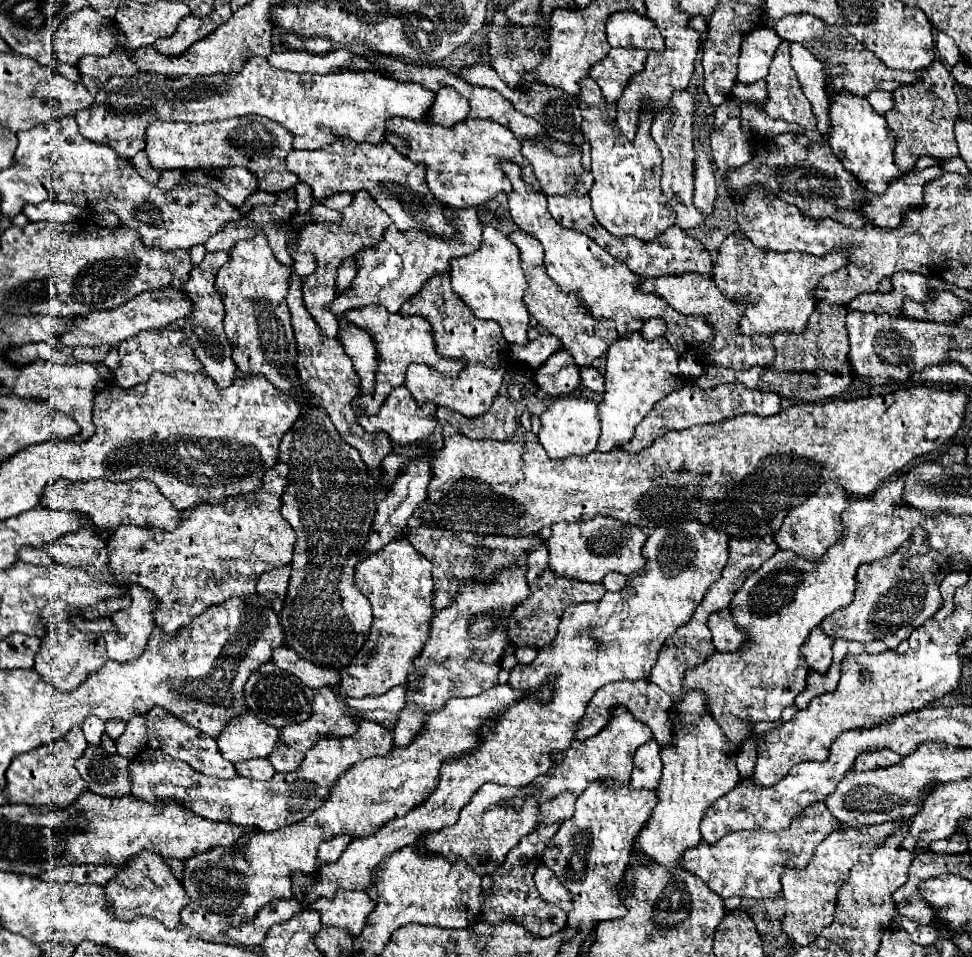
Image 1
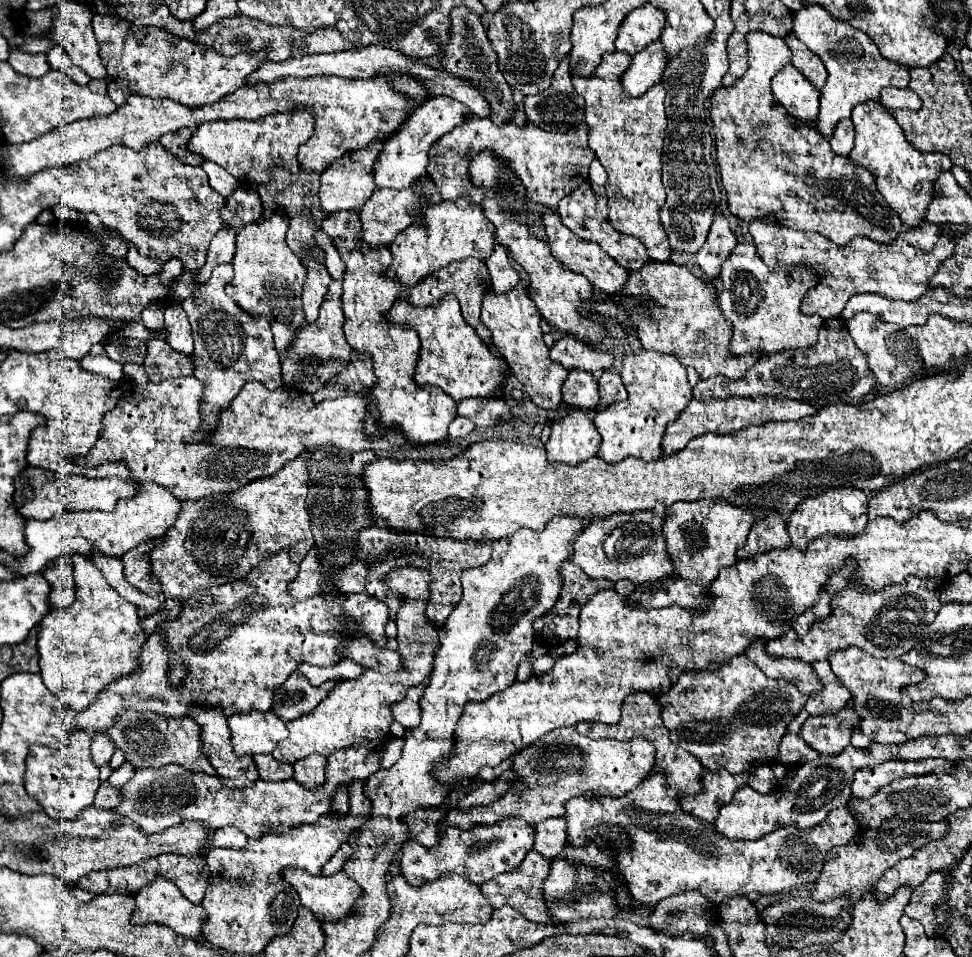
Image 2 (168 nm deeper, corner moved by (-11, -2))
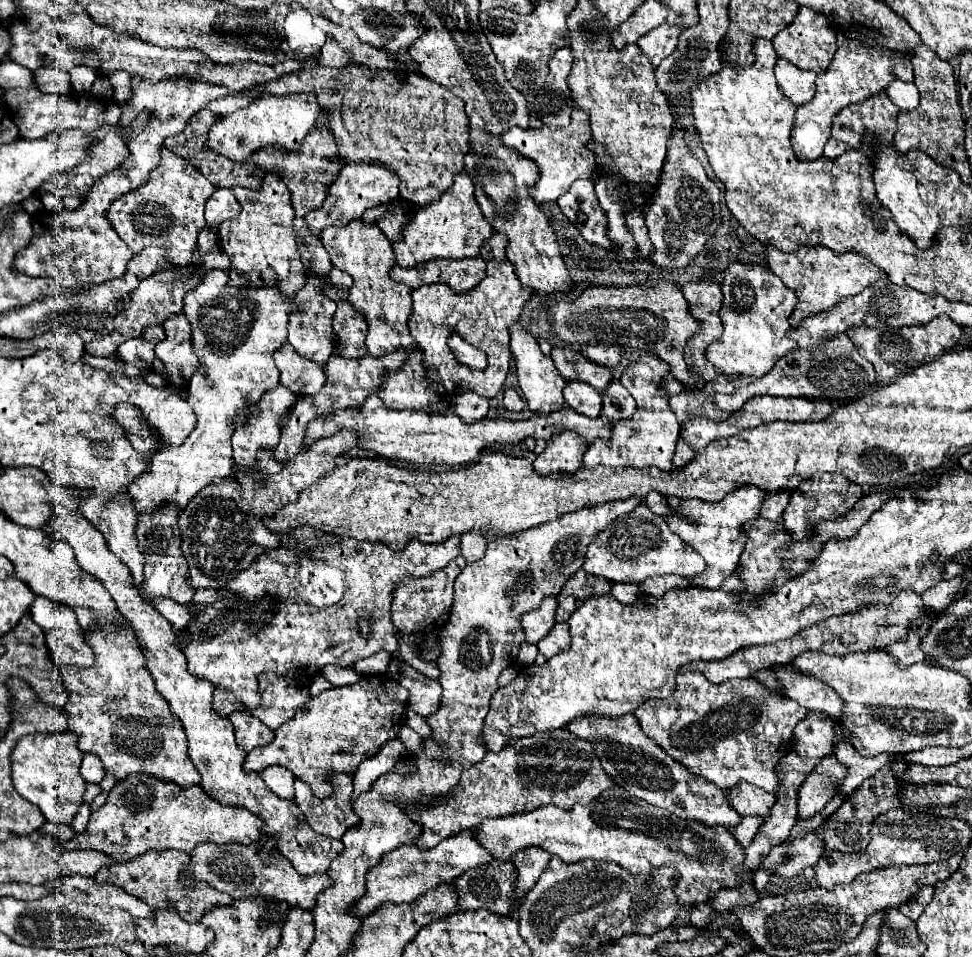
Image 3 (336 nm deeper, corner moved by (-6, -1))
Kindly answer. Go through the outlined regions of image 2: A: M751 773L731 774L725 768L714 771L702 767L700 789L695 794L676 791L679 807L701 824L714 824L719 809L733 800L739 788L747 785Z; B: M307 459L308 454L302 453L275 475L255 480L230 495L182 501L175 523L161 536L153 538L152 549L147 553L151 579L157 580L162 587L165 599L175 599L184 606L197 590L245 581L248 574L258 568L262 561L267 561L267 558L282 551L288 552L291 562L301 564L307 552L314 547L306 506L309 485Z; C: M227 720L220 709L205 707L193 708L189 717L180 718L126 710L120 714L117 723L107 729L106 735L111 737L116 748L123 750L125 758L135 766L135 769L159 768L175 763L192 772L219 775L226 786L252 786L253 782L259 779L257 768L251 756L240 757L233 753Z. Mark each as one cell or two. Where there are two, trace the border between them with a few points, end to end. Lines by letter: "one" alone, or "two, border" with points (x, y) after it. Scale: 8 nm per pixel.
A: one
B: one
C: two, border (189, 717), (199, 726), (202, 750), (210, 760), (216, 774)

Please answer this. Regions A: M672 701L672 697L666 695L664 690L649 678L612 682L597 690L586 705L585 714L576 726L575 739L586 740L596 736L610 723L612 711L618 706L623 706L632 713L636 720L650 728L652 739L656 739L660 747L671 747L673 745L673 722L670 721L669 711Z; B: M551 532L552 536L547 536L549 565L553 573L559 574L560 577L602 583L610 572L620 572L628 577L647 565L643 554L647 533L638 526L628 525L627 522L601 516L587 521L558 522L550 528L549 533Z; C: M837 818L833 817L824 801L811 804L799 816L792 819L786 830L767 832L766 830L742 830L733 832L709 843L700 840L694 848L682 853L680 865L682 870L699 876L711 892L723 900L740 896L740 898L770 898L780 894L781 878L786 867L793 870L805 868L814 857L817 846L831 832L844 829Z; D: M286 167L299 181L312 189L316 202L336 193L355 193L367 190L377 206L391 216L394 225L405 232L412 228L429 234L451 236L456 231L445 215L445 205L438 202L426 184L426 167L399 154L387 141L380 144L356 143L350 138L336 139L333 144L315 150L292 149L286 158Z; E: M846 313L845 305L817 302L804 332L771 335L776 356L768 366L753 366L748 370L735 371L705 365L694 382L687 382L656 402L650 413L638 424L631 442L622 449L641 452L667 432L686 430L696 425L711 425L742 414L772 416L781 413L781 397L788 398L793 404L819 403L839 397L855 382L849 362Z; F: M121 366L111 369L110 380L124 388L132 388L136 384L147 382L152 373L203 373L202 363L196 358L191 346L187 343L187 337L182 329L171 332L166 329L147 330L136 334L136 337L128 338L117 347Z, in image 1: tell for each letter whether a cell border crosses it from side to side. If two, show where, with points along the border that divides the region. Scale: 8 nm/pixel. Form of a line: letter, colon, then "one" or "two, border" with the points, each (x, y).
A: one
B: one
C: one
D: one
E: two, border (694, 382), (703, 389), (722, 382), (741, 382), (749, 388), (771, 391), (781, 396)
F: one

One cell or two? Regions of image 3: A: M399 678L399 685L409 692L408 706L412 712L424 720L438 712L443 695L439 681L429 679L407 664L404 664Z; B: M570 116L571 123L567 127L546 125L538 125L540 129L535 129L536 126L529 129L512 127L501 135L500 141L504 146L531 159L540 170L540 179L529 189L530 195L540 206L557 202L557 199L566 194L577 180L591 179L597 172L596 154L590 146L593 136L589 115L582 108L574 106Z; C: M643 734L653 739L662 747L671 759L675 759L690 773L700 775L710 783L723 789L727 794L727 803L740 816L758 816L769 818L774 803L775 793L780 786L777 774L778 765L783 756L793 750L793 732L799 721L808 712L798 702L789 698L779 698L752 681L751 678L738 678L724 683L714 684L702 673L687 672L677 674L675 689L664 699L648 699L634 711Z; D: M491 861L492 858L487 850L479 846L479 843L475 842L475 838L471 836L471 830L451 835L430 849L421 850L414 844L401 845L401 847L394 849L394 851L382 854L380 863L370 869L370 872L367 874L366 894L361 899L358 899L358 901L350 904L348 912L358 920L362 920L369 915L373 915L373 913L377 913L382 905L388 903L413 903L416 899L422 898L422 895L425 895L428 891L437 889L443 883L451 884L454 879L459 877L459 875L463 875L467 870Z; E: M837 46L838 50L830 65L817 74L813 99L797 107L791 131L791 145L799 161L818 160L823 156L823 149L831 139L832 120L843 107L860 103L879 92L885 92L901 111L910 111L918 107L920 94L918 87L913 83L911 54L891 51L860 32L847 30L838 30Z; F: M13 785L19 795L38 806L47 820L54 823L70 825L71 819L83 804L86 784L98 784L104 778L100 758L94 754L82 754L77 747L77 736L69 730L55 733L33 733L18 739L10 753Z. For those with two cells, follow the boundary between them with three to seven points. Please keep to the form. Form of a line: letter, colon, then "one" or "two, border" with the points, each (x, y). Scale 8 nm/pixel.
A: one
B: one
C: two, border (725, 790), (744, 779), (755, 786), (760, 786), (764, 790), (774, 793)
D: one
E: two, border (912, 82), (894, 79), (886, 87), (885, 91)
F: two, border (83, 754), (79, 772), (87, 783)

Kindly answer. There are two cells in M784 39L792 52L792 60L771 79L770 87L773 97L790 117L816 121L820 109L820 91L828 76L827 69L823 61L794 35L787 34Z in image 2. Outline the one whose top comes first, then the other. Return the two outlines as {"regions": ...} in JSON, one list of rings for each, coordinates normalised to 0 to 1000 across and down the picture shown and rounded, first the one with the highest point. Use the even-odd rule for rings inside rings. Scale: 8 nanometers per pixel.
{"regions":[[[[814,34],[810,36],[807,41],[810,43],[815,54],[813,67],[816,67],[817,71],[826,76],[834,89],[842,95],[845,95],[852,79],[847,64],[836,56],[826,44],[819,41],[817,37],[814,37]]],[[[816,67],[805,70],[793,83],[792,91],[797,106],[813,122],[840,126],[844,114],[844,95]]]]}

